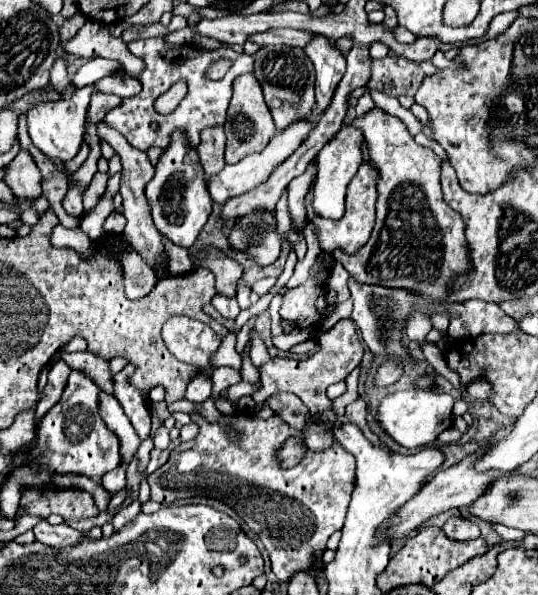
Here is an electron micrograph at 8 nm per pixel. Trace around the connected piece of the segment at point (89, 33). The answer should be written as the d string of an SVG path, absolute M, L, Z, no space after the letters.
M89 20L77 32L75 38L61 44L61 48L77 56L87 56L87 58L103 56L109 60L117 60L129 76L137 76L143 70L143 62L127 50L127 44L123 42L123 38L111 36L109 26L93 22L93 20Z

